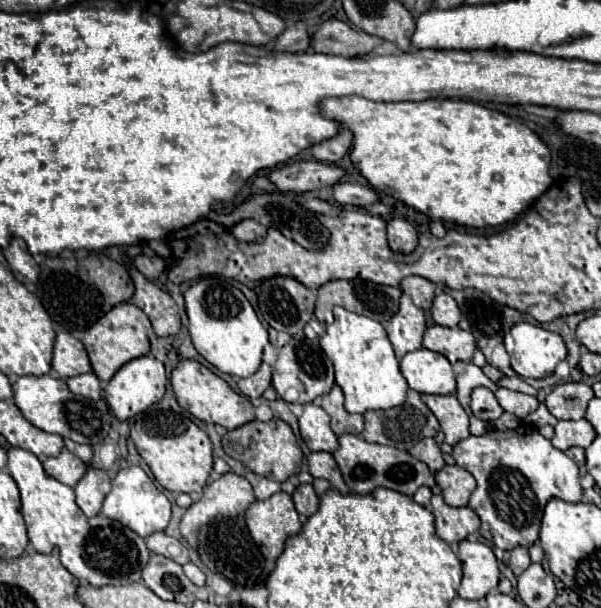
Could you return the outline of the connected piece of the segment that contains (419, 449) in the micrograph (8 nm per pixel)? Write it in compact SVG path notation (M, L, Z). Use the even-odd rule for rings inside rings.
M432 437L418 441L418 443L410 449L410 455L412 455L414 459L418 459L418 461L424 461L424 463L430 467L432 473L440 471L440 469L446 465L446 463L444 463L444 457L442 457L442 451L440 451L440 447L436 445L436 441L434 441Z

